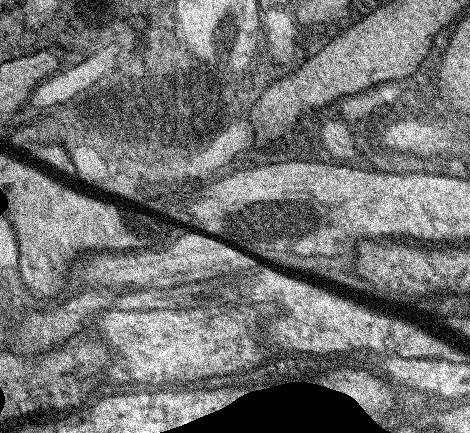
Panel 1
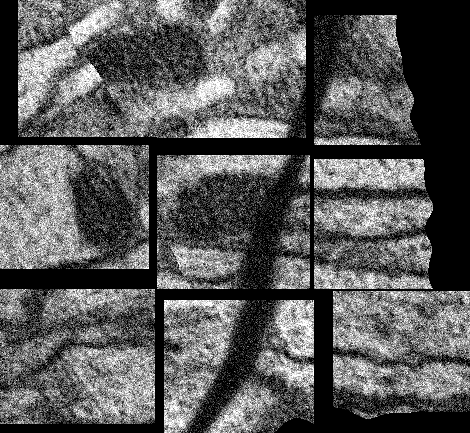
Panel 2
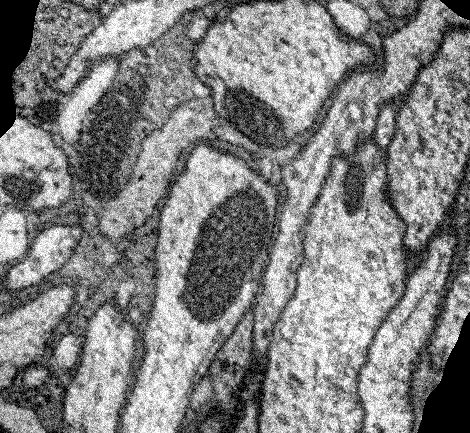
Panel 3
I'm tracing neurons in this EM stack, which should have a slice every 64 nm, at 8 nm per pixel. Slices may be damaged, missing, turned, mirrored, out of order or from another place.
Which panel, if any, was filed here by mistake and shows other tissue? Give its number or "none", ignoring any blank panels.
none

